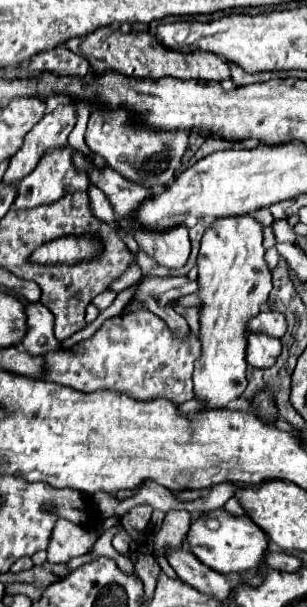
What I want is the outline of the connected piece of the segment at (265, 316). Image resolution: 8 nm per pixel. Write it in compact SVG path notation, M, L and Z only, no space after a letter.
M260 311L248 321L248 329L254 333L266 333L270 337L282 337L286 333L286 319L278 311Z

